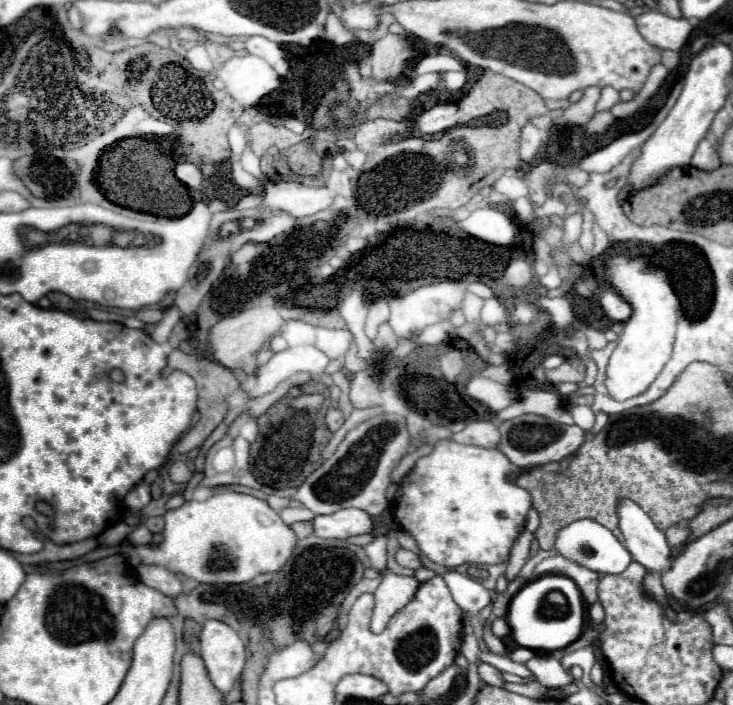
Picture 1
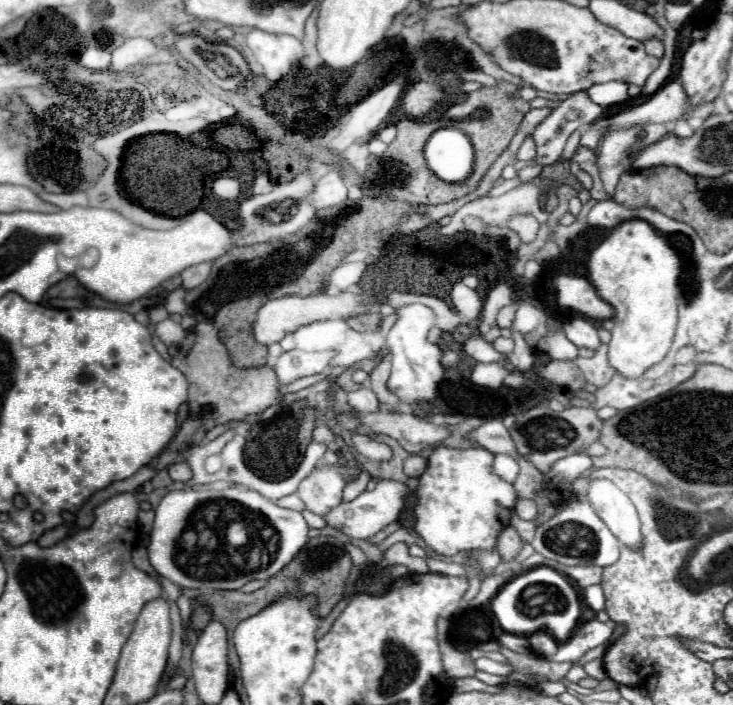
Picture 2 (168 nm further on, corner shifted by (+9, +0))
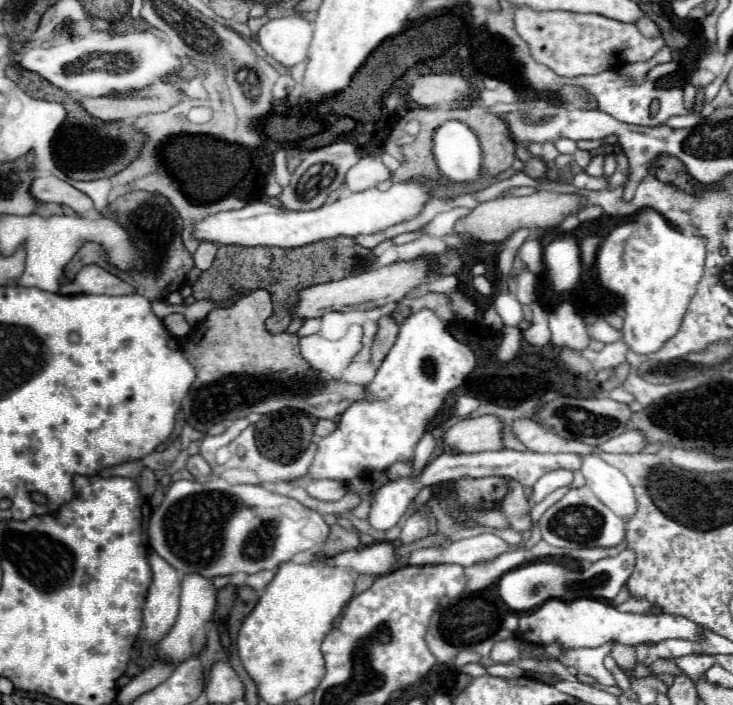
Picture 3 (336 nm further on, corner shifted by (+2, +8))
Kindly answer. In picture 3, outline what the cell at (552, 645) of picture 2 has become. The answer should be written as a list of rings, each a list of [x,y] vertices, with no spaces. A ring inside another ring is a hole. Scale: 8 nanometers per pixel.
[[[579,598],[573,602],[547,600],[537,610],[521,614],[517,636],[519,634],[521,634],[521,640],[525,640],[529,644],[553,644],[555,642],[567,650],[569,648],[585,648],[585,646],[595,648],[595,646],[603,646],[605,642],[637,646],[643,642],[661,642],[667,638],[679,638],[679,640],[689,640],[689,642],[703,640],[703,628],[691,620],[685,620],[683,616],[625,614],[607,602],[589,600],[589,598]]]

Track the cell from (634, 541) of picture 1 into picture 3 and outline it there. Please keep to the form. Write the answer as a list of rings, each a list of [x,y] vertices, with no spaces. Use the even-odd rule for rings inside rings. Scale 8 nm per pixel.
[[[597,454],[583,456],[581,472],[587,480],[587,486],[607,508],[611,508],[617,516],[625,520],[635,516],[637,512],[635,492],[623,472],[609,466]]]

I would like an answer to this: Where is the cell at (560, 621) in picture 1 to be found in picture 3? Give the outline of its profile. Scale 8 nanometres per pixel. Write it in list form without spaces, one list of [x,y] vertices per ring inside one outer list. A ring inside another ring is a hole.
[[[623,550],[617,558],[599,560],[591,568],[581,572],[571,572],[569,568],[555,562],[533,562],[507,572],[499,580],[497,588],[501,600],[513,612],[531,612],[541,604],[545,604],[545,600],[579,600],[581,596],[613,600],[625,586],[627,578],[631,576],[633,566],[635,566],[635,554],[631,550]]]

